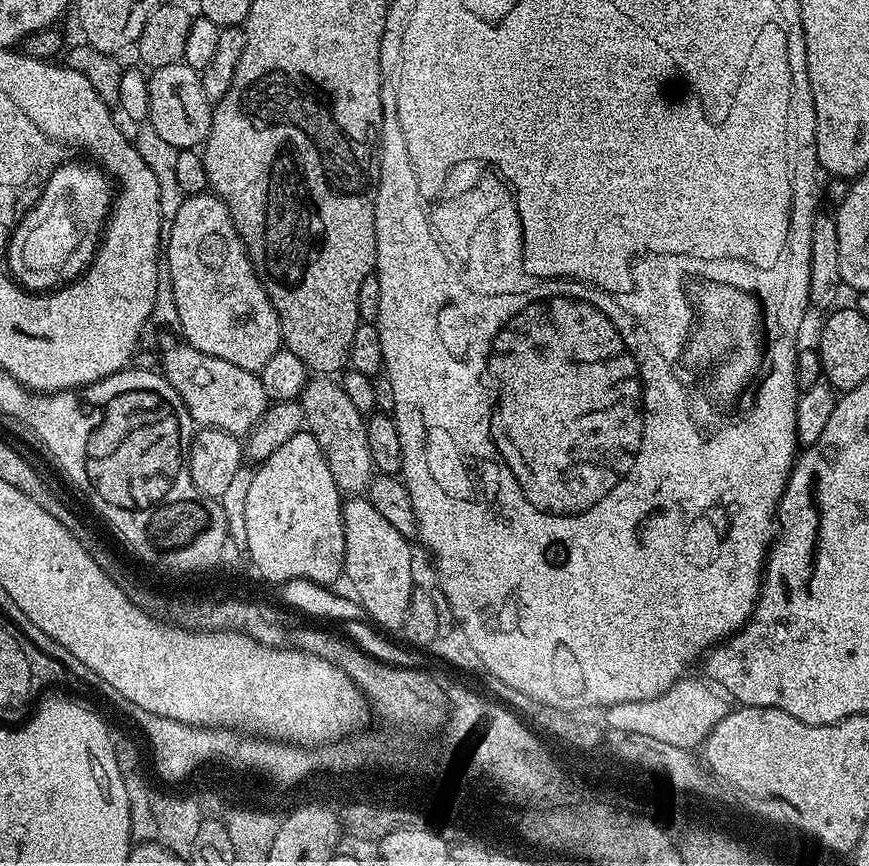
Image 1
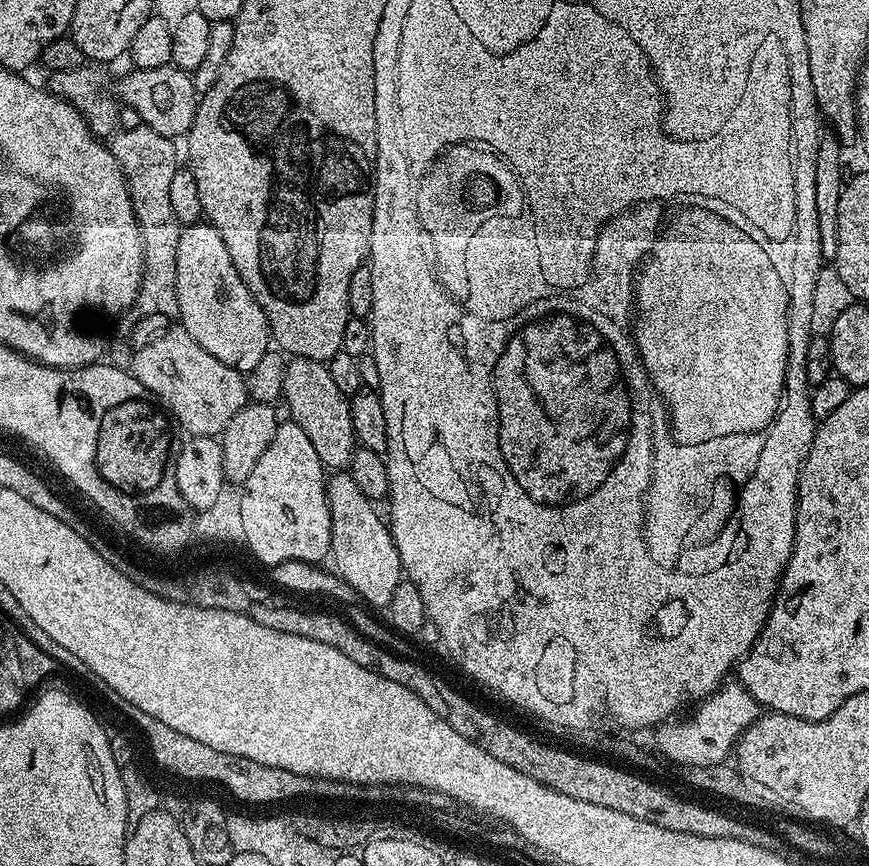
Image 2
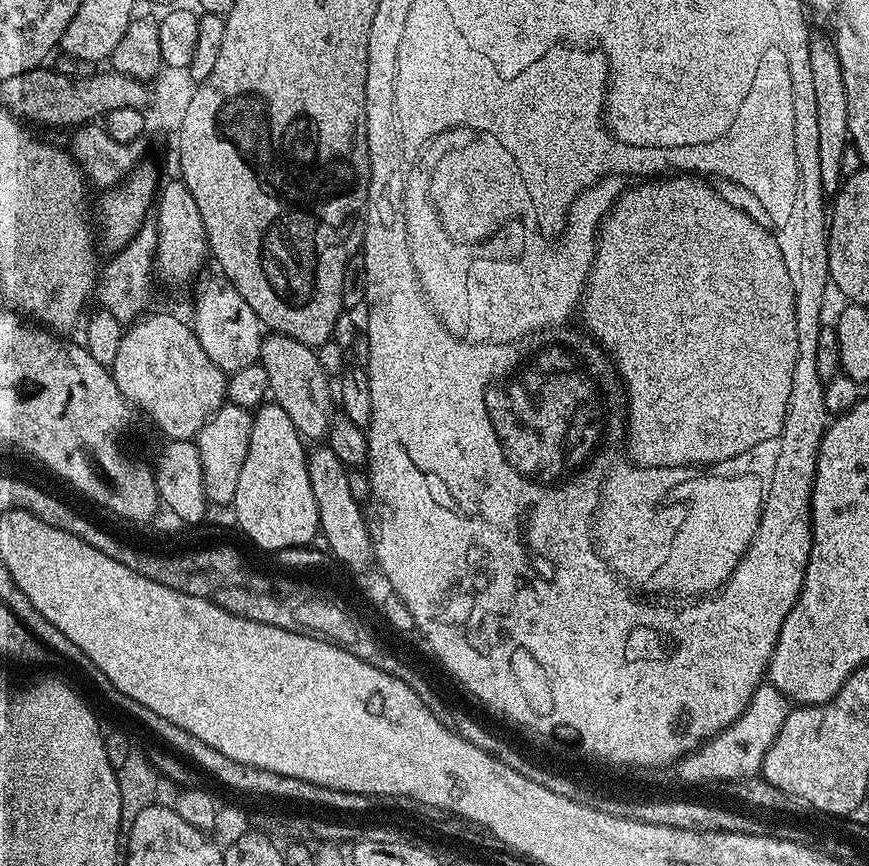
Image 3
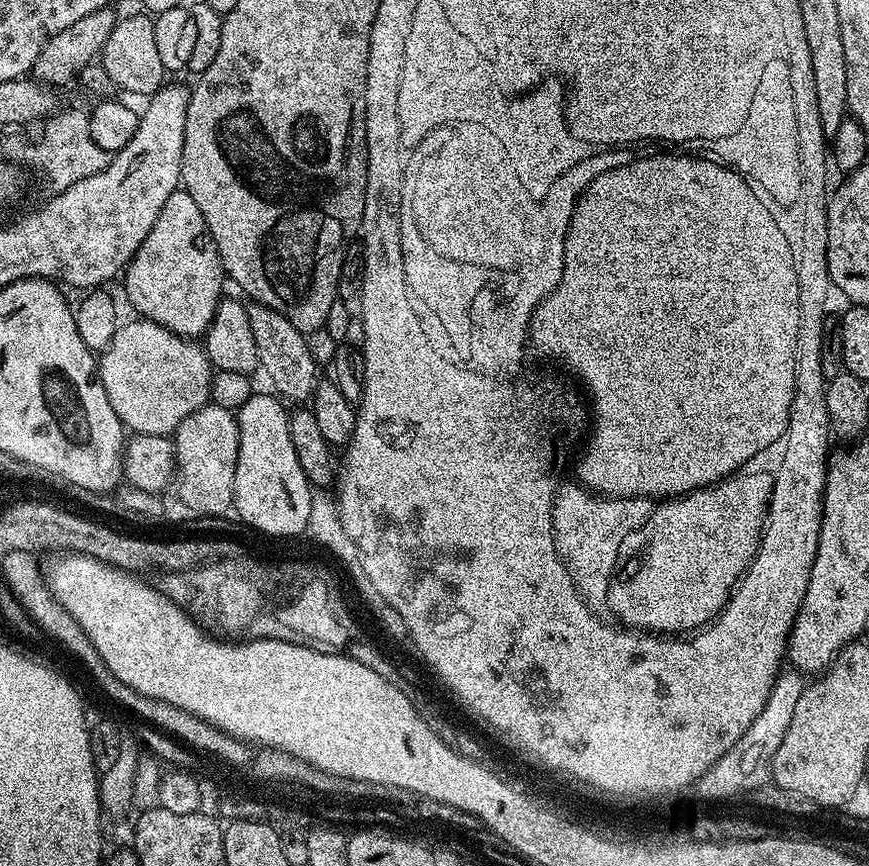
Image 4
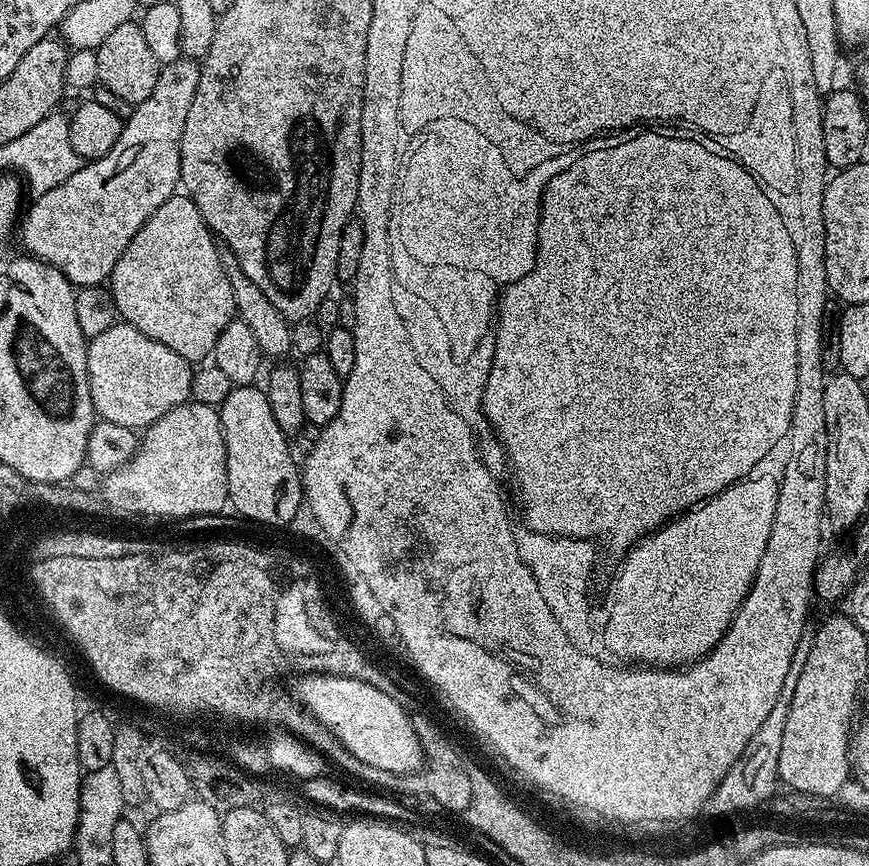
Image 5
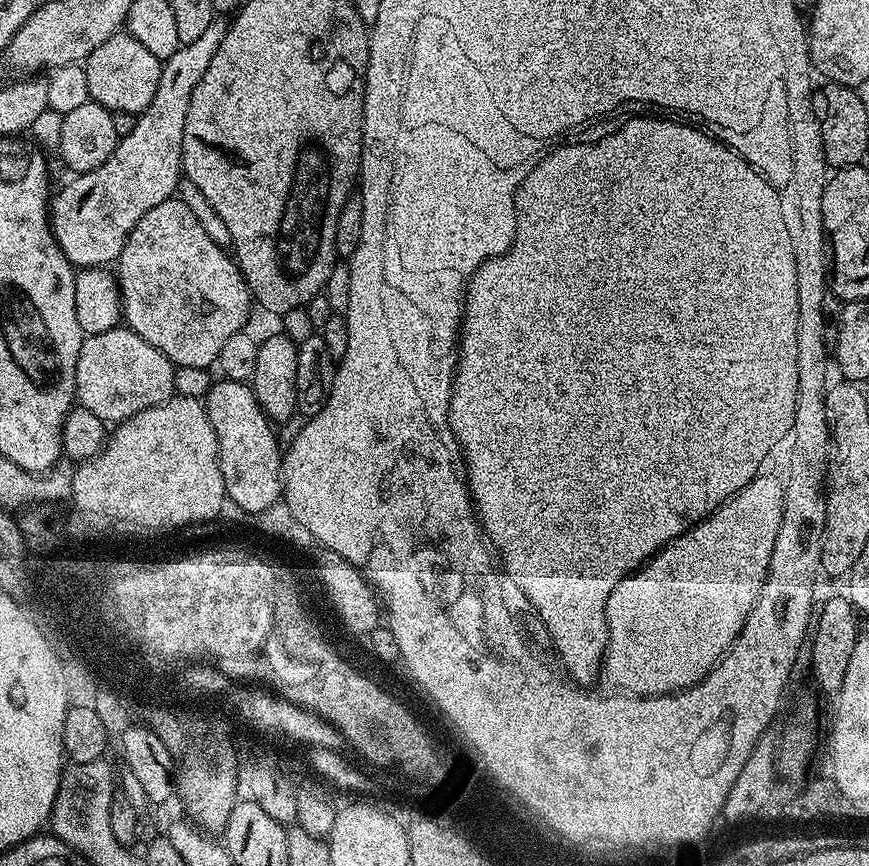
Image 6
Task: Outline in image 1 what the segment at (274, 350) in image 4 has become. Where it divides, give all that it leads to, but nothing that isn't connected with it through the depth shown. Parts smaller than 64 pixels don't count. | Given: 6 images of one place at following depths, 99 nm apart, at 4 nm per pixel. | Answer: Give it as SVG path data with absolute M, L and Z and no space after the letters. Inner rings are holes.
M314 378L305 384L299 397L307 431L312 433L341 493L360 494L374 475L370 448L366 442L365 415L347 397L337 381Z

